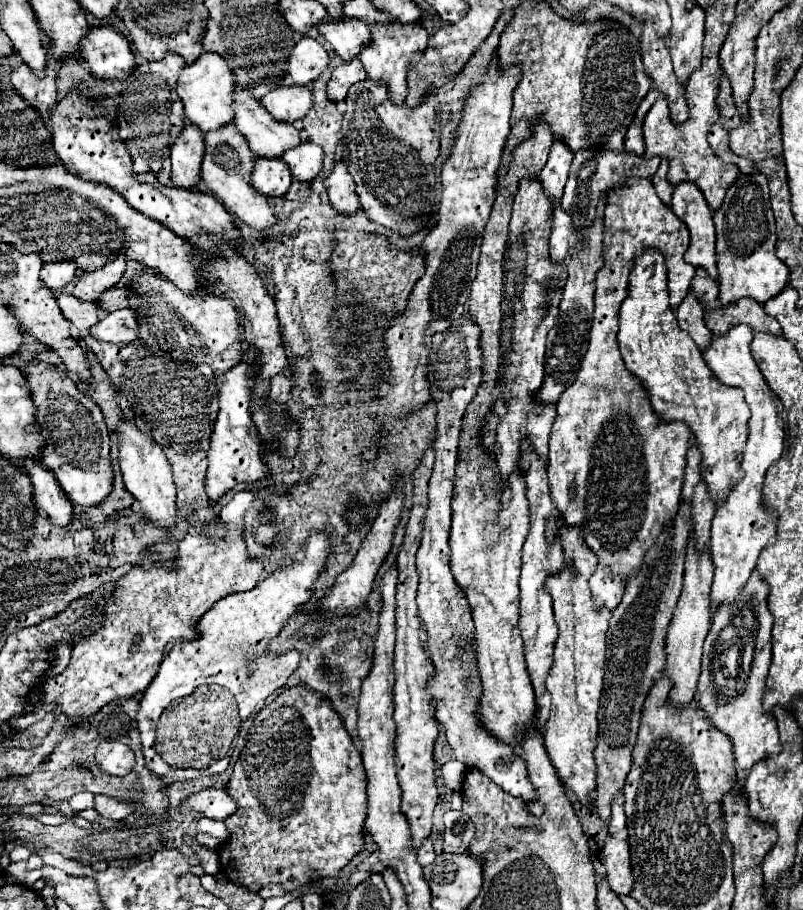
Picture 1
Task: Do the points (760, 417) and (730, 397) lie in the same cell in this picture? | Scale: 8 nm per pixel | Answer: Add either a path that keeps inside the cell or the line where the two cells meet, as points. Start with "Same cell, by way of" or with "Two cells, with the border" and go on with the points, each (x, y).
Two cells, with the border (708, 365), (712, 373), (723, 384), (735, 385), (743, 389), (745, 400), (750, 408), (750, 418), (748, 421), (749, 435), (743, 453)

